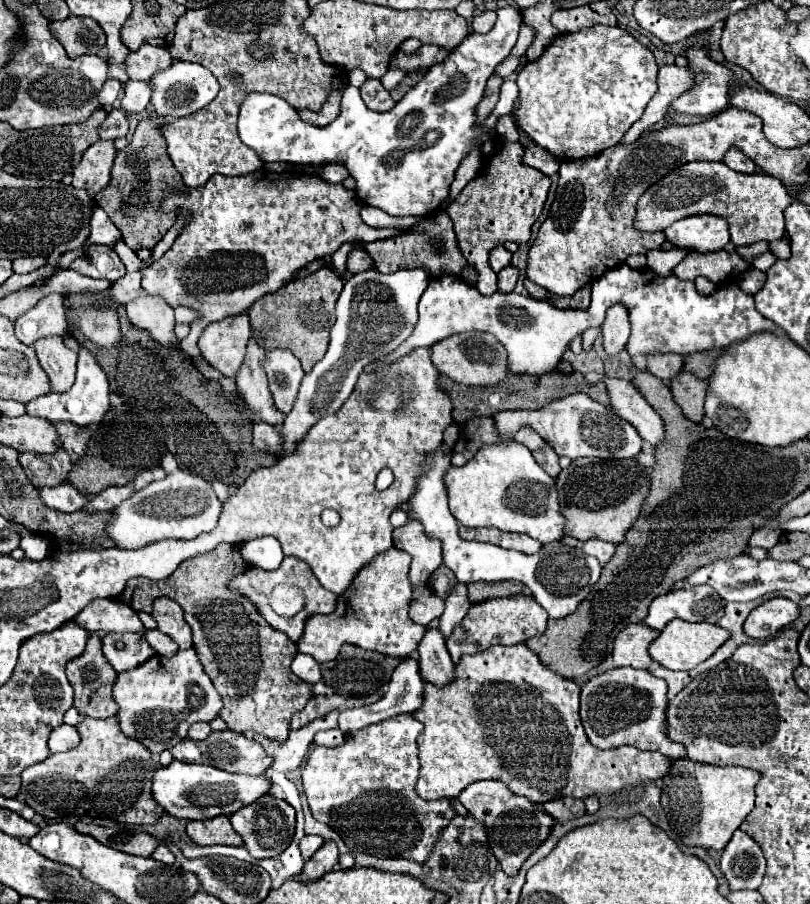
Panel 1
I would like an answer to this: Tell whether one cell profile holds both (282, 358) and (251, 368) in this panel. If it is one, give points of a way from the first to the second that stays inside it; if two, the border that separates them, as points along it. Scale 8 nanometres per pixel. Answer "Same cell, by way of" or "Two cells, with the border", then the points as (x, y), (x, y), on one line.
Two cells, with the border (266, 349), (266, 360), (264, 361), (263, 365), (268, 378), (268, 387), (271, 391), (273, 402), (274, 405), (277, 407), (277, 410), (286, 415)

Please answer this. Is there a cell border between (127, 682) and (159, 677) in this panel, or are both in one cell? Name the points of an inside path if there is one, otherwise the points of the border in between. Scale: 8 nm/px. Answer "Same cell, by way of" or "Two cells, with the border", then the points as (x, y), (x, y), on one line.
Same cell, by way of (154, 690)

